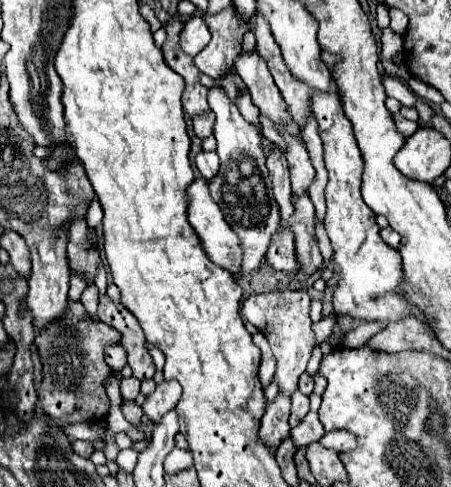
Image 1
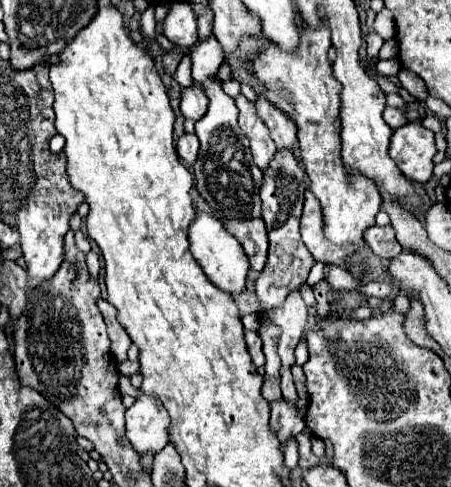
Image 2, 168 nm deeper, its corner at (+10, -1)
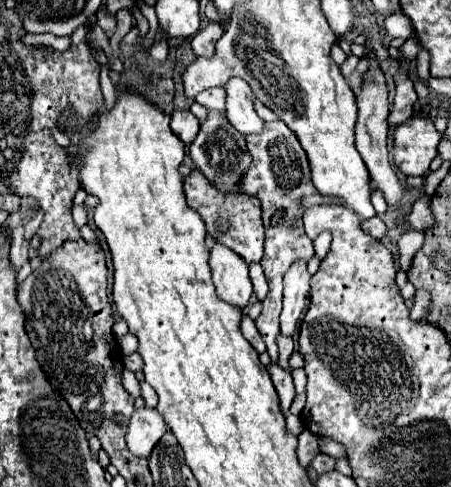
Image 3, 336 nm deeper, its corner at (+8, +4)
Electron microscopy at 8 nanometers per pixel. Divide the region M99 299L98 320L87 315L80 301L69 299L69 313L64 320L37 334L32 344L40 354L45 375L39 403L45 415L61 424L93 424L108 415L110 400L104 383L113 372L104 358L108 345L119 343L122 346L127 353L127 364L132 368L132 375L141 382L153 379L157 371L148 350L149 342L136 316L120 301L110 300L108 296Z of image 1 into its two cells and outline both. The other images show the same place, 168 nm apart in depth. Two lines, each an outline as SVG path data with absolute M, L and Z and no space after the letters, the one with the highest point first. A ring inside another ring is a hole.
M108 296L99 299L98 320L118 331L119 345L127 353L127 364L132 368L132 375L141 382L153 379L157 368L148 350L149 342L136 316L120 301L110 300Z
M69 299L69 313L64 320L37 334L32 344L40 354L45 375L39 392L45 415L61 424L93 424L108 415L110 400L104 383L113 371L104 355L108 345L119 343L119 337L112 326L89 317L80 301Z

